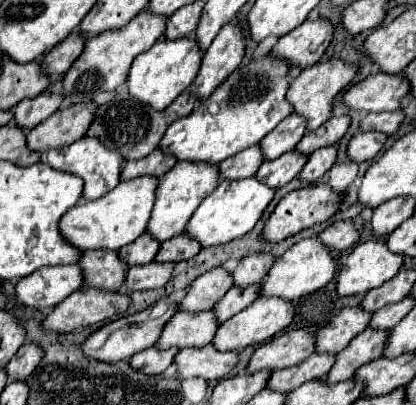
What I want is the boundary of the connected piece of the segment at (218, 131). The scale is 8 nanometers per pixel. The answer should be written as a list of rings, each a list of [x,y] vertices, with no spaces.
[[[269,55],[259,61],[251,61],[243,69],[237,69],[227,81],[213,91],[213,95],[201,101],[191,115],[171,123],[159,143],[159,149],[173,155],[177,161],[219,165],[223,159],[257,145],[279,121],[291,115],[291,105],[285,101],[285,91],[293,73],[285,61],[275,61]]]

